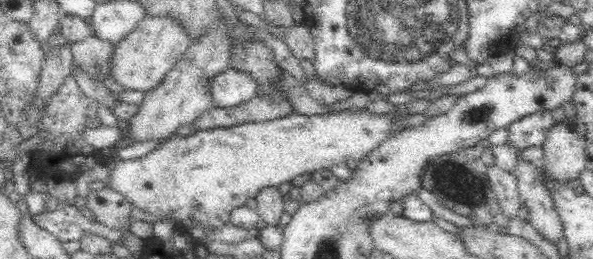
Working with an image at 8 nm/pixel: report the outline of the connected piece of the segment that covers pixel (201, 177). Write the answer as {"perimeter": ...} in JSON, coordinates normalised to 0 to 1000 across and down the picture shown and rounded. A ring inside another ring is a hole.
{"perimeter":[[[585,429],[585,432],[563,432],[545,436],[541,444],[524,444],[511,448],[501,436],[484,444],[477,456],[469,456],[459,467],[435,471],[435,475],[410,475],[405,483],[396,483],[391,490],[363,490],[363,498],[342,498],[332,502],[325,521],[315,529],[288,529],[268,571],[261,571],[258,583],[250,591],[246,602],[231,614],[204,614],[201,629],[194,629],[194,645],[185,660],[182,683],[184,703],[180,718],[201,737],[204,749],[211,753],[218,768],[219,788],[224,795],[226,815],[236,807],[243,815],[243,834],[261,830],[268,838],[285,838],[290,849],[304,853],[305,876],[309,884],[317,880],[320,869],[329,869],[329,861],[337,861],[346,884],[354,884],[356,873],[368,873],[373,861],[386,861],[386,819],[395,803],[413,792],[413,780],[420,764],[432,764],[433,745],[444,730],[444,722],[469,722],[472,710],[489,703],[497,683],[508,680],[511,672],[528,672],[546,656],[548,649],[556,653],[565,637],[592,637],[600,622],[616,614],[632,568],[639,568],[639,552],[646,552],[649,537],[656,537],[659,521],[659,502],[656,490],[663,483],[666,459],[680,452],[678,444],[663,440],[659,444],[636,444],[636,436],[624,436],[622,429]]]}

